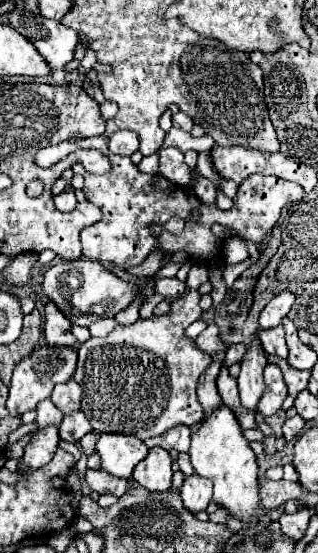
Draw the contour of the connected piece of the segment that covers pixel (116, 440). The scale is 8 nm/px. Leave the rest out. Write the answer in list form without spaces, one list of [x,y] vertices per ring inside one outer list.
[[[103,433],[97,441],[97,453],[101,455],[101,463],[107,473],[129,479],[135,465],[147,457],[149,449],[135,435]]]

